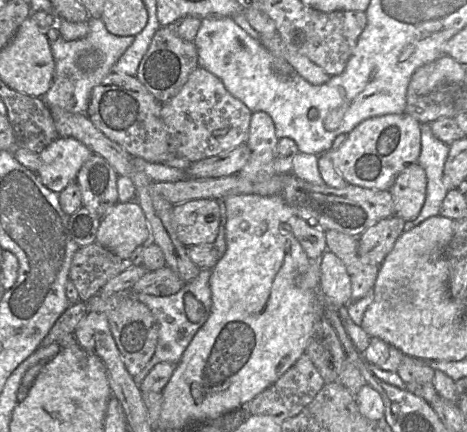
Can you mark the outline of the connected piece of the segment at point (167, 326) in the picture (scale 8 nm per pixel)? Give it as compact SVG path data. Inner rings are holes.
M137 293L131 294L129 296L145 304L151 310L159 326L157 347L152 358L147 363L145 368L139 374L133 377L135 384L139 386L156 364L161 362L177 364L197 331L207 321L208 318L202 316L201 321L198 321L197 323L191 322L187 318L185 312L182 294L175 293L170 296L154 296L144 293Z

